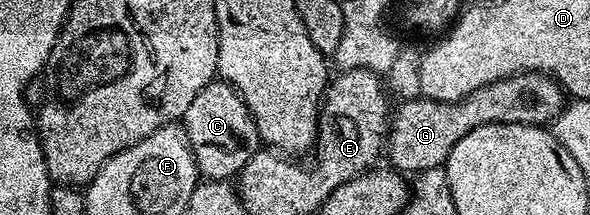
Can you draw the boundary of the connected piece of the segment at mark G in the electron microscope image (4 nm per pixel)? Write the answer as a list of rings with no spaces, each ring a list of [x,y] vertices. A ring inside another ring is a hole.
[[[526,72],[490,83],[477,93],[462,98],[459,103],[419,100],[401,100],[390,117],[386,149],[389,154],[392,152],[391,168],[404,175],[415,175],[422,169],[441,168],[450,151],[454,151],[454,143],[458,143],[462,135],[474,131],[474,127],[490,123],[544,127],[555,121],[566,106],[566,94],[553,78],[546,73]]]

